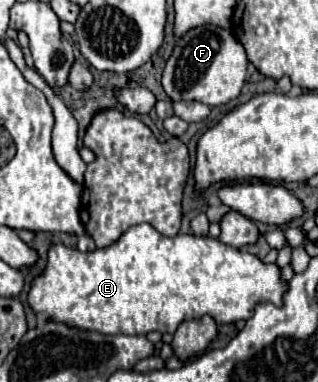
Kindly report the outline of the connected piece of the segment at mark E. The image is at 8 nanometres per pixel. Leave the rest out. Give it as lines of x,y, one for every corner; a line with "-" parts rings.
138,224
128,228
116,244
90,254
54,244
48,250
46,272
32,282
28,304
34,312
46,312
54,322
64,322
80,330
96,330
100,334
148,334
158,330
174,334
184,320
204,314
212,316
216,324
248,320
254,314
254,306
262,300
282,306
282,294
286,290
288,282
282,282
280,268
276,264
264,264
256,254
240,252
210,236
176,234
168,238
158,234
150,224

